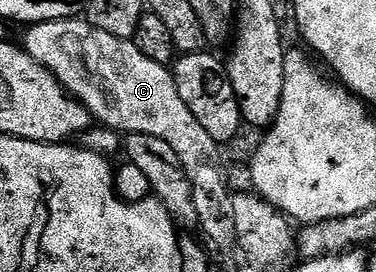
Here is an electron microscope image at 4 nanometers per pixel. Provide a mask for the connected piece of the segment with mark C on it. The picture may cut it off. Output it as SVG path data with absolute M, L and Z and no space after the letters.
M81 16L34 23L26 30L28 31L25 34L23 48L27 54L50 71L75 101L87 107L92 119L100 127L114 130L123 136L137 134L148 140L156 138L168 146L166 149L173 155L174 161L179 163L179 169L185 172L187 182L191 185L191 203L195 209L194 221L199 222L200 228L203 229L203 234L207 237L206 245L215 254L234 251L237 246L235 200L233 190L227 187L227 170L223 167L222 156L219 155L220 143L215 142L213 136L205 132L205 128L201 128L197 116L189 112L189 104L181 100L181 92L177 92L174 73L141 52L132 39L112 36Z

